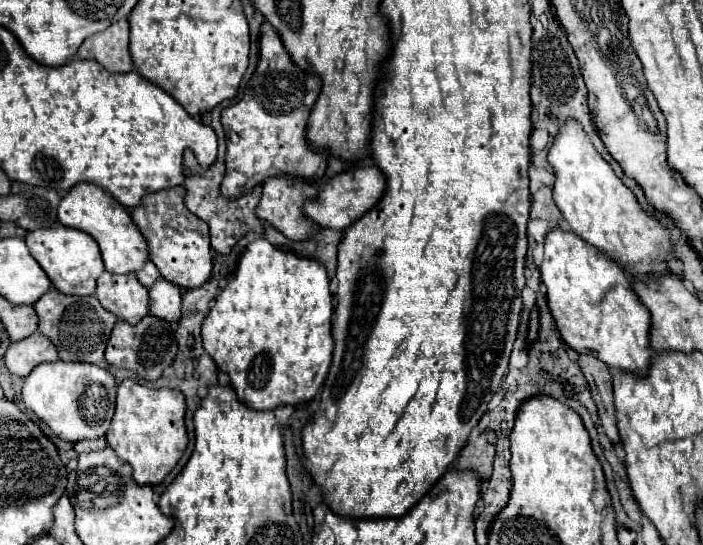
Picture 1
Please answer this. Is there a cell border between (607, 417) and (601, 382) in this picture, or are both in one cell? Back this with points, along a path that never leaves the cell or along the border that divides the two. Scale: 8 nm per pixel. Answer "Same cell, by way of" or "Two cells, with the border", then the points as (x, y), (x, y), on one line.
Same cell, by way of (610, 414)

